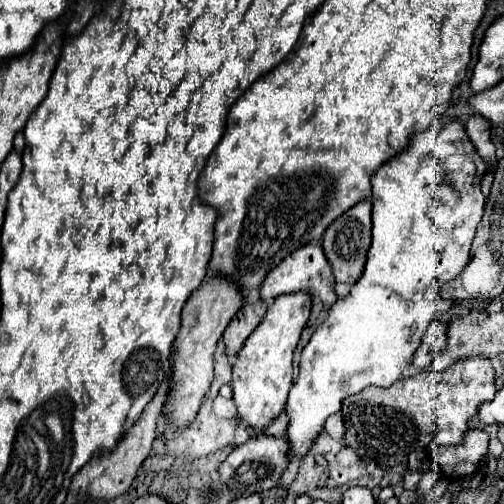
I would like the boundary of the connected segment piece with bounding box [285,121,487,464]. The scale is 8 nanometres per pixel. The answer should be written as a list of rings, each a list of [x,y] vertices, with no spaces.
[[[457,121],[431,125],[425,132],[413,134],[407,148],[409,150],[403,150],[397,158],[387,160],[371,178],[373,242],[363,276],[351,288],[349,298],[339,298],[331,306],[325,322],[315,330],[301,352],[299,376],[289,392],[285,408],[289,414],[287,440],[291,444],[289,458],[293,464],[297,462],[295,458],[301,458],[311,448],[313,440],[323,430],[327,416],[339,412],[341,402],[347,396],[361,392],[365,386],[387,388],[401,380],[403,372],[411,366],[411,358],[421,346],[429,324],[451,308],[451,302],[443,300],[439,294],[441,284],[455,280],[469,262],[469,246],[485,204],[485,196],[479,188],[479,182],[487,172],[485,162],[471,144],[465,126]]]

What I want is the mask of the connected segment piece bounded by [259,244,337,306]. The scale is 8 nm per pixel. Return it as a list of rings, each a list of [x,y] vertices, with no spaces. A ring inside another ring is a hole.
[[[307,244],[299,250],[295,250],[293,254],[289,254],[287,258],[283,258],[283,262],[279,266],[275,266],[275,270],[271,270],[271,274],[267,274],[267,278],[263,280],[263,286],[259,286],[259,296],[261,296],[261,300],[271,302],[273,298],[277,298],[281,294],[311,290],[325,306],[331,306],[337,300],[333,286],[335,286],[335,280],[333,280],[331,264],[327,262],[323,248],[319,244]]]

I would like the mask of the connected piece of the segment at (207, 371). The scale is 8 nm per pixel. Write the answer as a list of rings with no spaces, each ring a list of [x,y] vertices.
[[[207,274],[201,286],[185,302],[181,316],[181,330],[175,338],[171,352],[173,386],[169,392],[167,408],[163,412],[163,416],[171,422],[171,426],[183,428],[195,418],[213,380],[213,354],[217,342],[223,330],[227,328],[229,320],[235,316],[235,312],[241,306],[243,306],[243,294],[239,294],[239,286],[235,286],[235,282],[227,282],[227,278],[215,278],[215,274]]]

